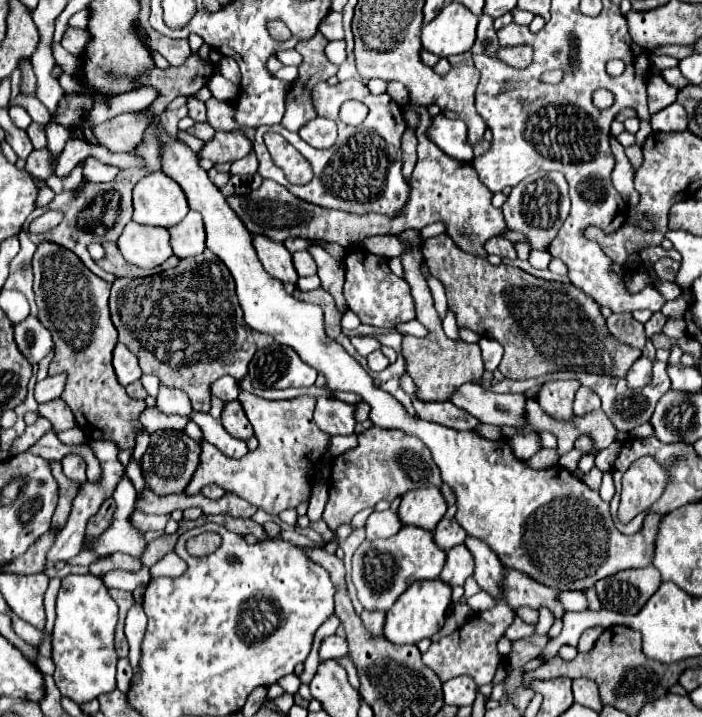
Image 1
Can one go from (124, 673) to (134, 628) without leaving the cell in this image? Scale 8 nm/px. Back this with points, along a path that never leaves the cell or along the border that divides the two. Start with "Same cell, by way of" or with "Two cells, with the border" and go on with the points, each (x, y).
Two cells, with the border (128, 658), (134, 676)

